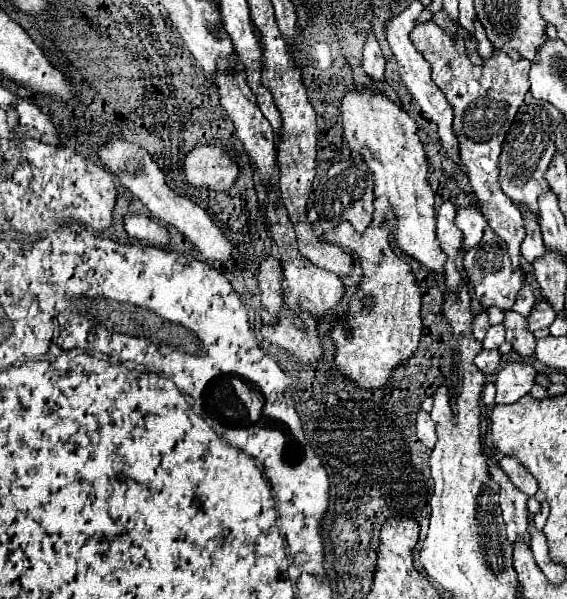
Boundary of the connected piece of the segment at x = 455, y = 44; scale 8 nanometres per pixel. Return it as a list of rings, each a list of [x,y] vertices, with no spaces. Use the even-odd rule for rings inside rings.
[[[435,21],[417,23],[415,29],[411,31],[413,45],[423,53],[423,57],[433,67],[435,85],[445,93],[447,103],[453,107],[453,133],[459,141],[459,157],[469,173],[471,187],[479,203],[485,203],[485,211],[489,211],[491,229],[507,243],[513,267],[519,267],[521,265],[519,245],[521,239],[525,237],[523,217],[515,207],[515,203],[501,191],[499,155],[507,129],[511,127],[513,117],[529,91],[527,71],[531,67],[531,61],[511,59],[505,51],[493,49],[491,57],[483,59],[481,65],[473,65],[465,47],[465,41],[469,37],[471,33],[465,31],[465,27],[461,25],[457,25],[455,33],[449,33]]]

